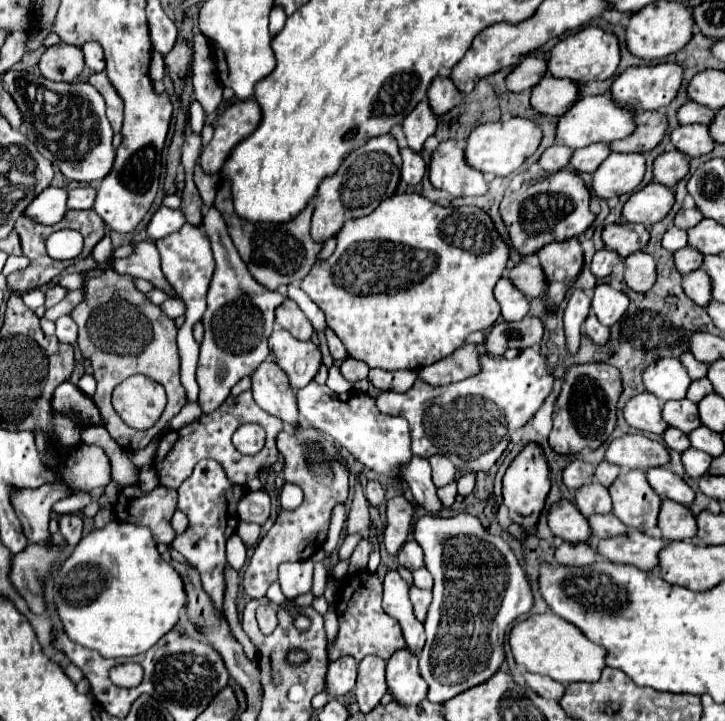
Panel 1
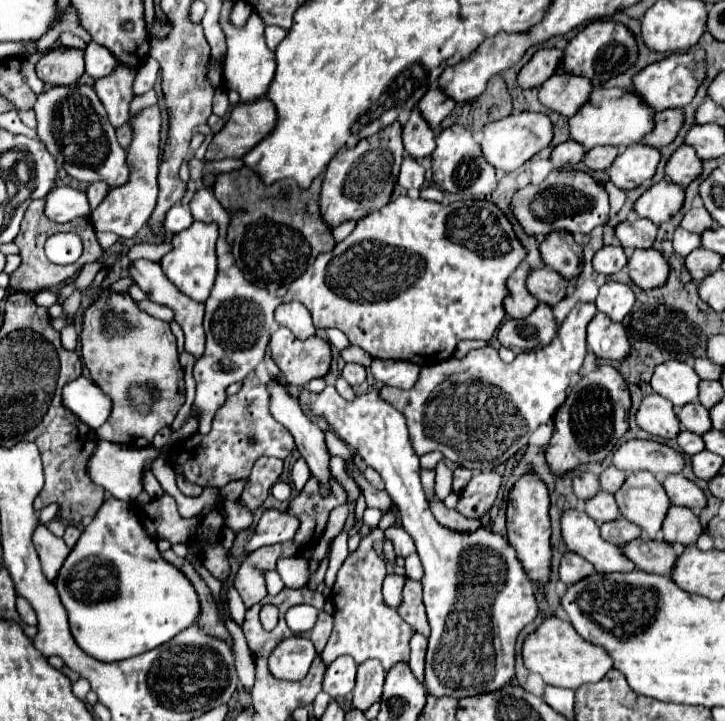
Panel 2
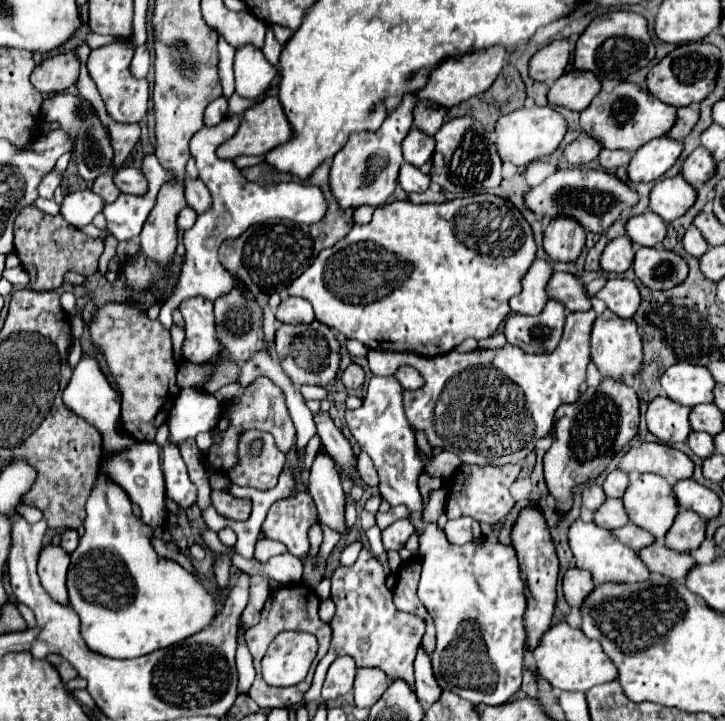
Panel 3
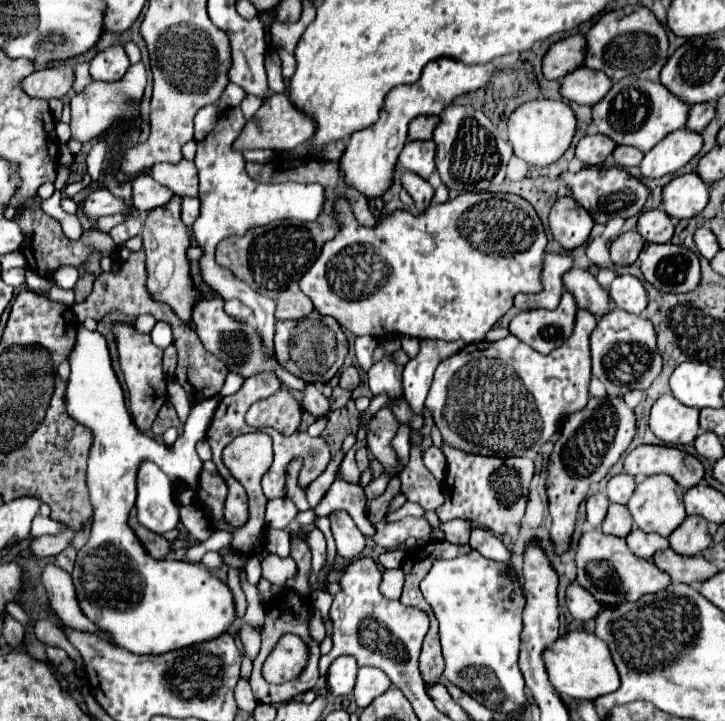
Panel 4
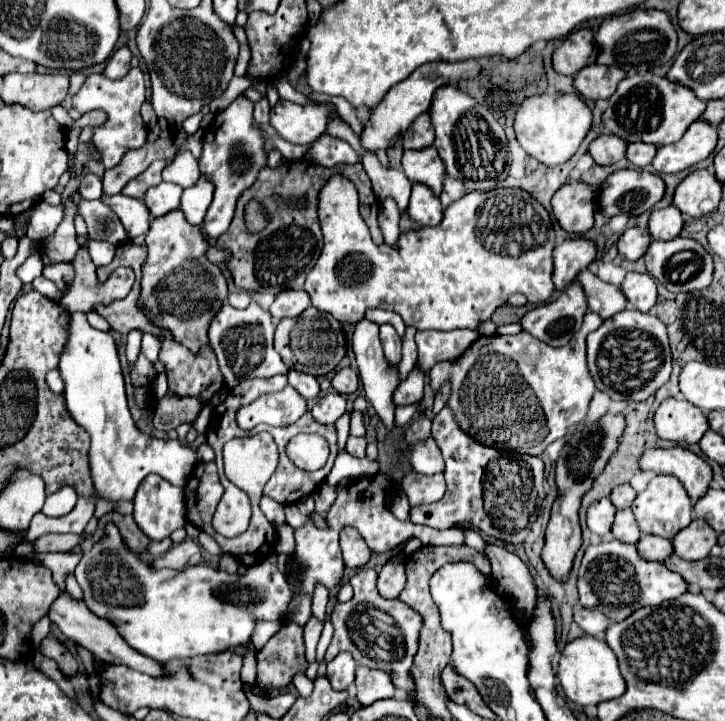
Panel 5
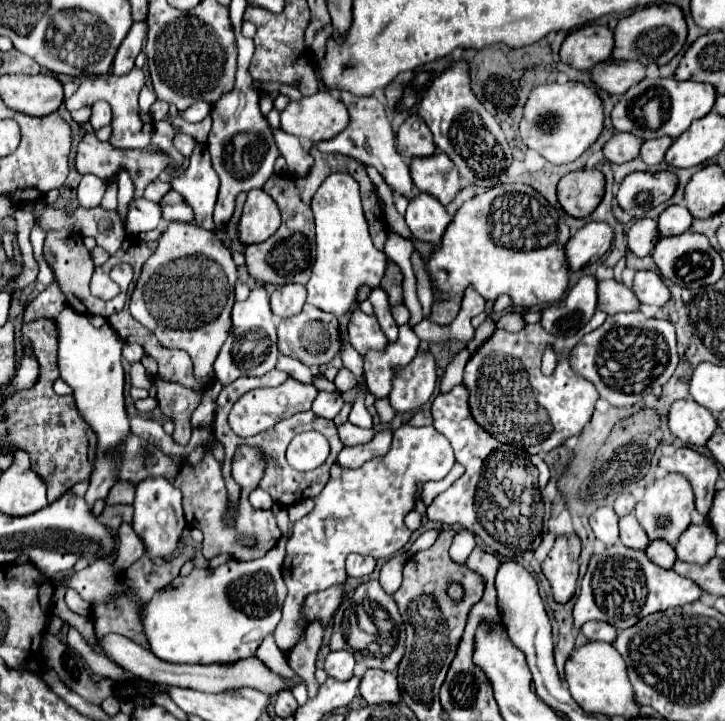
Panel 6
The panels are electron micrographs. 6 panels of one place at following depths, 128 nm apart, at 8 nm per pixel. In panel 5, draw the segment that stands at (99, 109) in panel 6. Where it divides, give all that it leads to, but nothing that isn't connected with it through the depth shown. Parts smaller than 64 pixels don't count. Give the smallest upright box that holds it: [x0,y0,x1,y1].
[72,110,106,128]

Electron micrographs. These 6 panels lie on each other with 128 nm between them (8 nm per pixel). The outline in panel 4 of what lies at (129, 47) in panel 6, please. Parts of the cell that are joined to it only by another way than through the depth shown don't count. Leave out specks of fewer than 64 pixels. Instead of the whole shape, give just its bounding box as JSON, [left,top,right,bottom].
[90,44,130,82]

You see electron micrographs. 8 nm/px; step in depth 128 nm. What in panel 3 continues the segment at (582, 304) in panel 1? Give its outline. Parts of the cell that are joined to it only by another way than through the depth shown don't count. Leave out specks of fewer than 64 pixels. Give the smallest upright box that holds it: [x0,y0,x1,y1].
[367,310,596,466]

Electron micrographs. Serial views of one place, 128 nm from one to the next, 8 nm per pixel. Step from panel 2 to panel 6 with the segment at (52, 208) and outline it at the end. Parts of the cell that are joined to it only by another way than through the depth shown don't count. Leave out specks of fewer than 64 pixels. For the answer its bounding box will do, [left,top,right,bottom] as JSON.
[126,200,162,234]

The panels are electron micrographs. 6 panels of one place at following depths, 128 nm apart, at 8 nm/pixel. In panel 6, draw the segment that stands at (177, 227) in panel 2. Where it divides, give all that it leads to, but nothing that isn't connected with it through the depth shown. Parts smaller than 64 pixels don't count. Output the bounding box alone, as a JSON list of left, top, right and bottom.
[168,144,218,232]

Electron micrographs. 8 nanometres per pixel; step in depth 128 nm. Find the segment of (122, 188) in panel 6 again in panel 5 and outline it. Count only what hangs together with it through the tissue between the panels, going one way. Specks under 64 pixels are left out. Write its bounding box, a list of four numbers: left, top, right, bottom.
[72,68,148,168]

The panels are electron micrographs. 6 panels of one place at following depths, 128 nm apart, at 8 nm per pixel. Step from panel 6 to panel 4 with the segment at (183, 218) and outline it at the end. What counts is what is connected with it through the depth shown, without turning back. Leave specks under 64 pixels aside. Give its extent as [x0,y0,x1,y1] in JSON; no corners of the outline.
[130,174,174,214]

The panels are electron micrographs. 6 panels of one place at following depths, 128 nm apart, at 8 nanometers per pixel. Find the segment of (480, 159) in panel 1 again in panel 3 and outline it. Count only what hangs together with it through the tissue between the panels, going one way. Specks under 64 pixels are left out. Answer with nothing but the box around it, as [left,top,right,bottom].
[496,106,566,166]

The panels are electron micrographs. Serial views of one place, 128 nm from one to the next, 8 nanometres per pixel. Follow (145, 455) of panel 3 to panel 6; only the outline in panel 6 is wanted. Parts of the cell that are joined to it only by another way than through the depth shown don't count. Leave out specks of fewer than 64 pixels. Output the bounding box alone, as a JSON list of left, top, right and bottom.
[132,476,186,560]

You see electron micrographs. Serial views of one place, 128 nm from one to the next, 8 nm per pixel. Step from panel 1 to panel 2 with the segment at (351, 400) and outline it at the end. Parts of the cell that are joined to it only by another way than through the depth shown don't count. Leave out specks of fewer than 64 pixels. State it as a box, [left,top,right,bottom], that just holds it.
[300,386,538,696]

